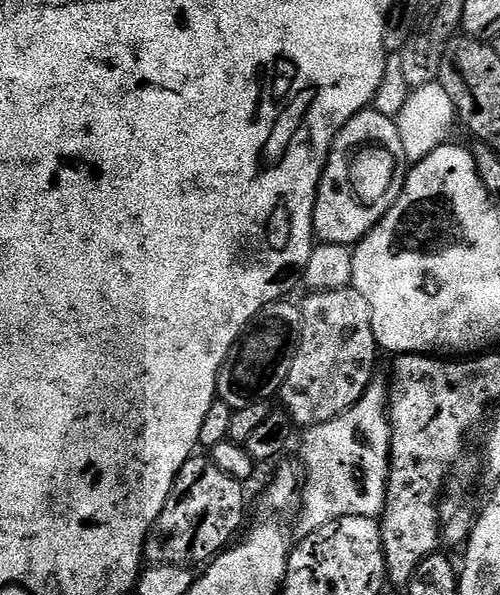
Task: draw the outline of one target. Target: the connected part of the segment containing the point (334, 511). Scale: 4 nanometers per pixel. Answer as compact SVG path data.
M380 381L370 383L363 397L347 413L308 428L304 432L305 440L301 443L303 464L303 490L299 504L301 520L295 523L298 536L304 537L315 533L323 525L336 519L358 515L368 519L377 519L385 510L385 494L389 488L389 469L393 449L393 431L389 428L389 387Z

